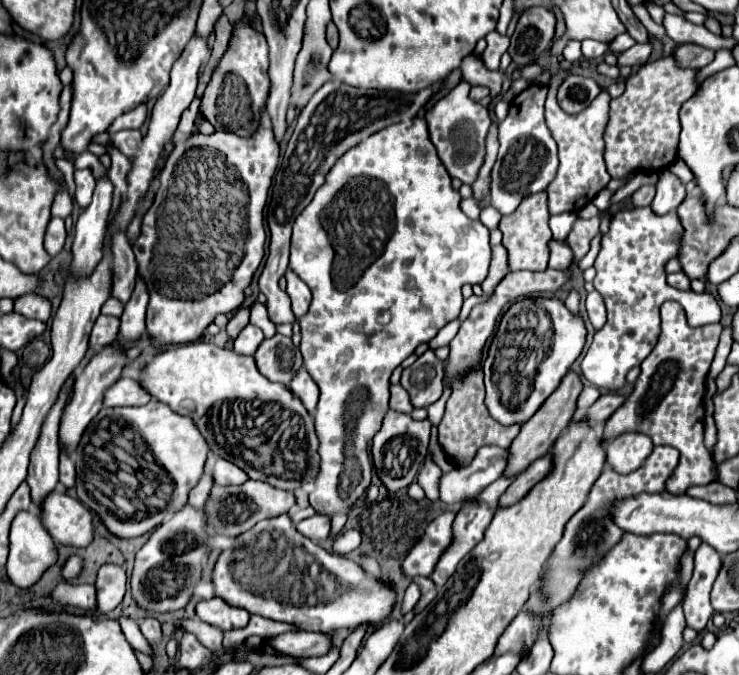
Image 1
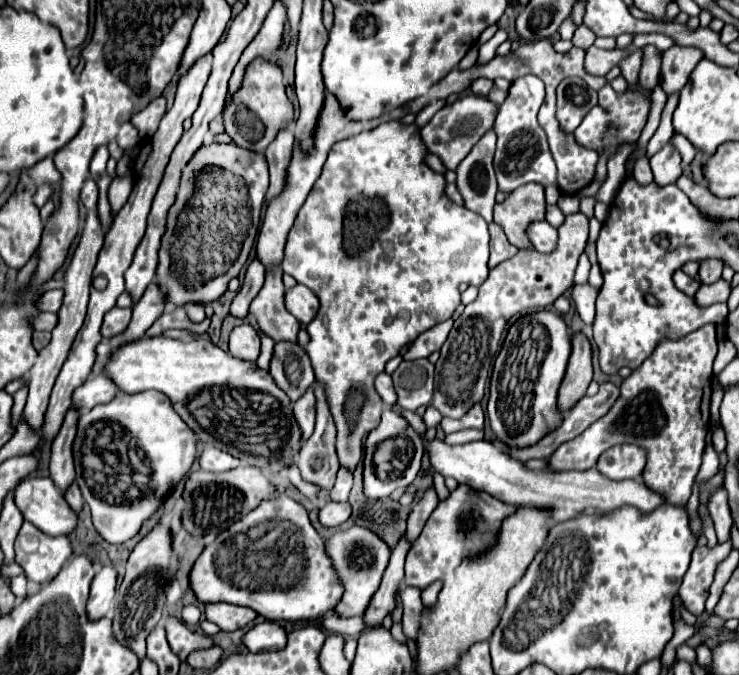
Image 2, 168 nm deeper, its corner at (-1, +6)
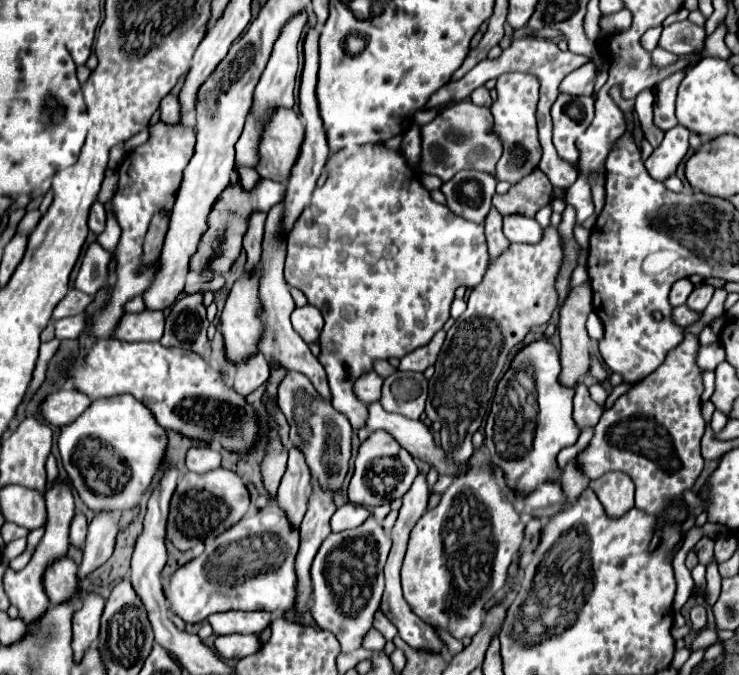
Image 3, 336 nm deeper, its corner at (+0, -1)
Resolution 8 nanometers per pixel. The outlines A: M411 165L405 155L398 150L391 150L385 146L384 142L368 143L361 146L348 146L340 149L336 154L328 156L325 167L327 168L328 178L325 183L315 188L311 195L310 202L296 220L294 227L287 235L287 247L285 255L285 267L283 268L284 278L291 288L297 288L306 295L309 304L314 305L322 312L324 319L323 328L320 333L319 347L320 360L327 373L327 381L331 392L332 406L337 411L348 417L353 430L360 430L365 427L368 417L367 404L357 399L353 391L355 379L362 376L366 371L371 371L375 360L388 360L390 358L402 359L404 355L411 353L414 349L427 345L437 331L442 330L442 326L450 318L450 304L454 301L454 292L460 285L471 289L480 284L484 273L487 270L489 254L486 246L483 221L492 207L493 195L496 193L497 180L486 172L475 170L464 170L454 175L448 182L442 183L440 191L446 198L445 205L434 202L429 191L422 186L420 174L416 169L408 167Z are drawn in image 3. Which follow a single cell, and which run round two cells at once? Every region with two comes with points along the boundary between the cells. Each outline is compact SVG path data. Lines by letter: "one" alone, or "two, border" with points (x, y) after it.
A: two, border (444, 205), (454, 214), (482, 224)

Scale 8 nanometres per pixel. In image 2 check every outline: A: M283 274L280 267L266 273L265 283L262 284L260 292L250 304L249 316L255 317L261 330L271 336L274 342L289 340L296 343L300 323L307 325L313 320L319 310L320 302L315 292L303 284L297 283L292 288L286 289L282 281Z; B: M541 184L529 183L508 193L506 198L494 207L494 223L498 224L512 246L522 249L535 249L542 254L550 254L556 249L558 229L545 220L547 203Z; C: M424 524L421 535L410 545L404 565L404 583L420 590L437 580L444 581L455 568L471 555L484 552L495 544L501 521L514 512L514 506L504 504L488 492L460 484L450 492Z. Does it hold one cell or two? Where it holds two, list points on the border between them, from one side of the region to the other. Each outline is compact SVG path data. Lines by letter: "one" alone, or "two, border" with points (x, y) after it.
A: two, border (286, 289), (283, 294), (283, 304), (300, 322)
B: two, border (544, 220), (533, 221), (526, 229), (528, 239), (534, 248)
C: one

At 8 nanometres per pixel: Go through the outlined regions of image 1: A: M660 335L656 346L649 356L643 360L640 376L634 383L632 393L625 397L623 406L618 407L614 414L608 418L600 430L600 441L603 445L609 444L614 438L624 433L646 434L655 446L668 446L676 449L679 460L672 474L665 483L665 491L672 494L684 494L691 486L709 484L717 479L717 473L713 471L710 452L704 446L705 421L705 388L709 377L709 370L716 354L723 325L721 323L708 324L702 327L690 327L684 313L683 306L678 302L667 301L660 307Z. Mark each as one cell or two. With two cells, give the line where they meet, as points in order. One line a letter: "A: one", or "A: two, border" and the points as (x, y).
A: one

